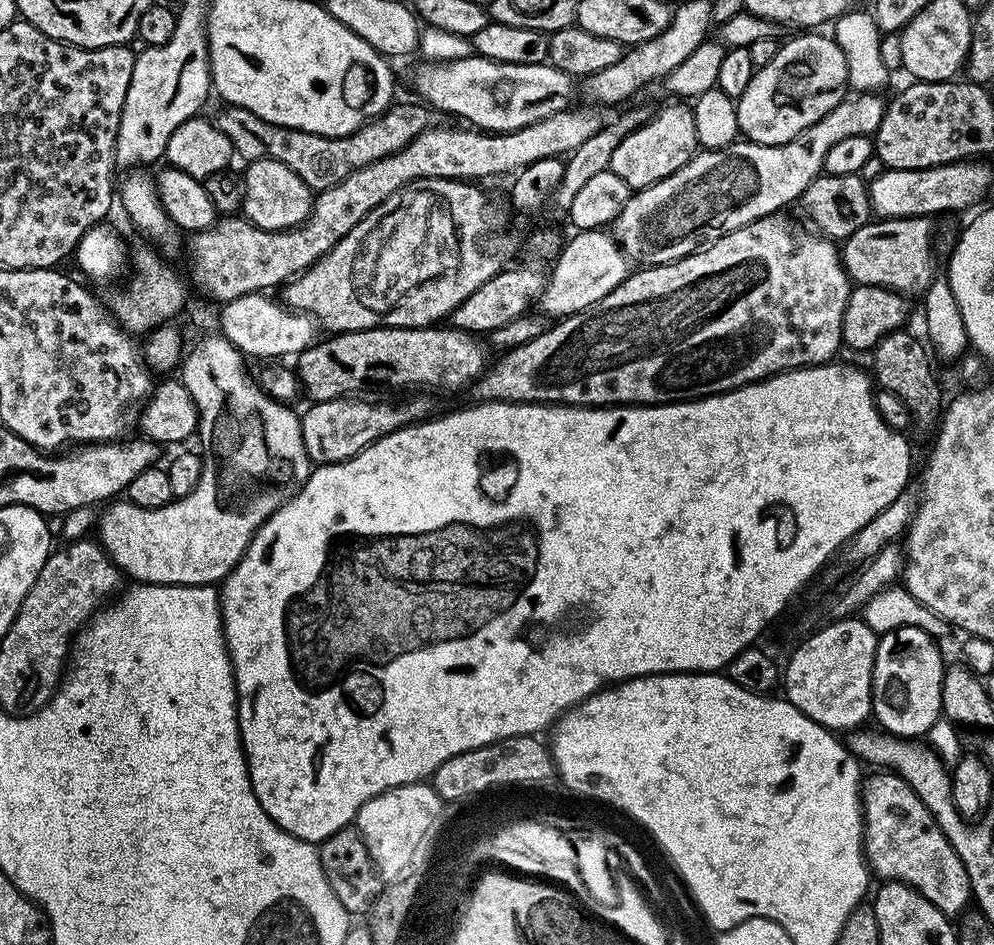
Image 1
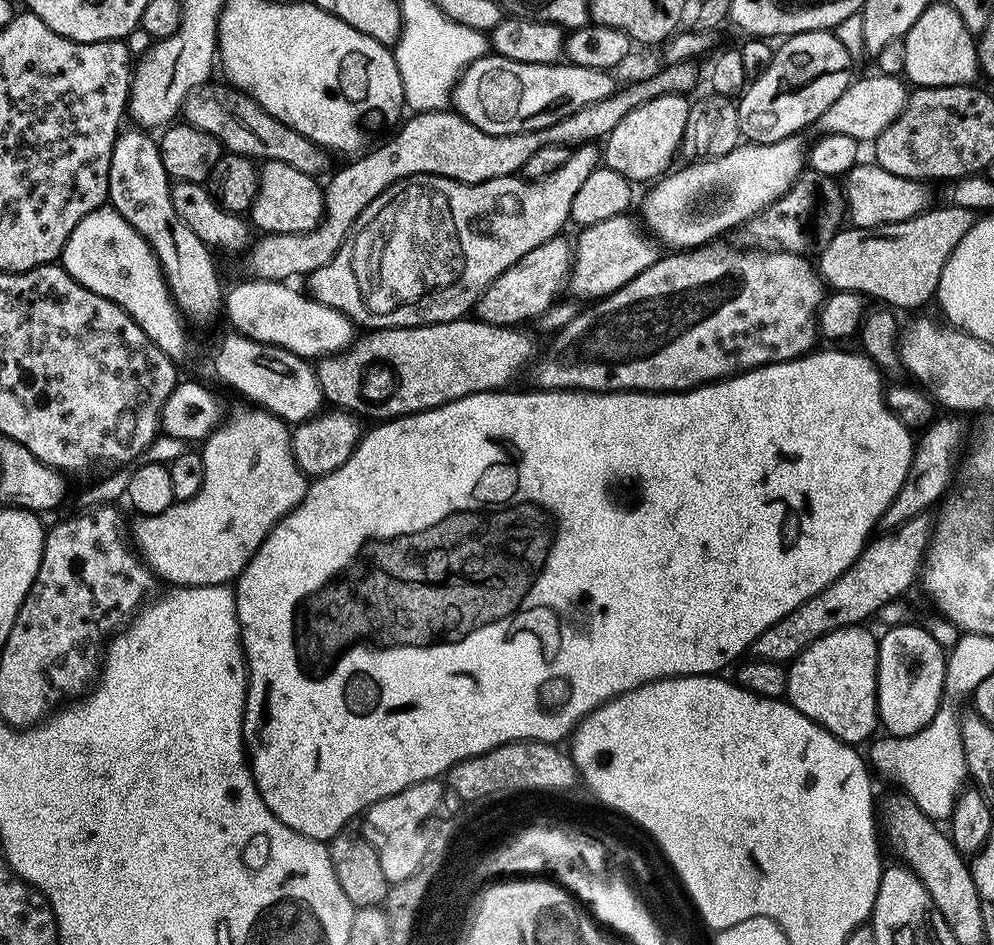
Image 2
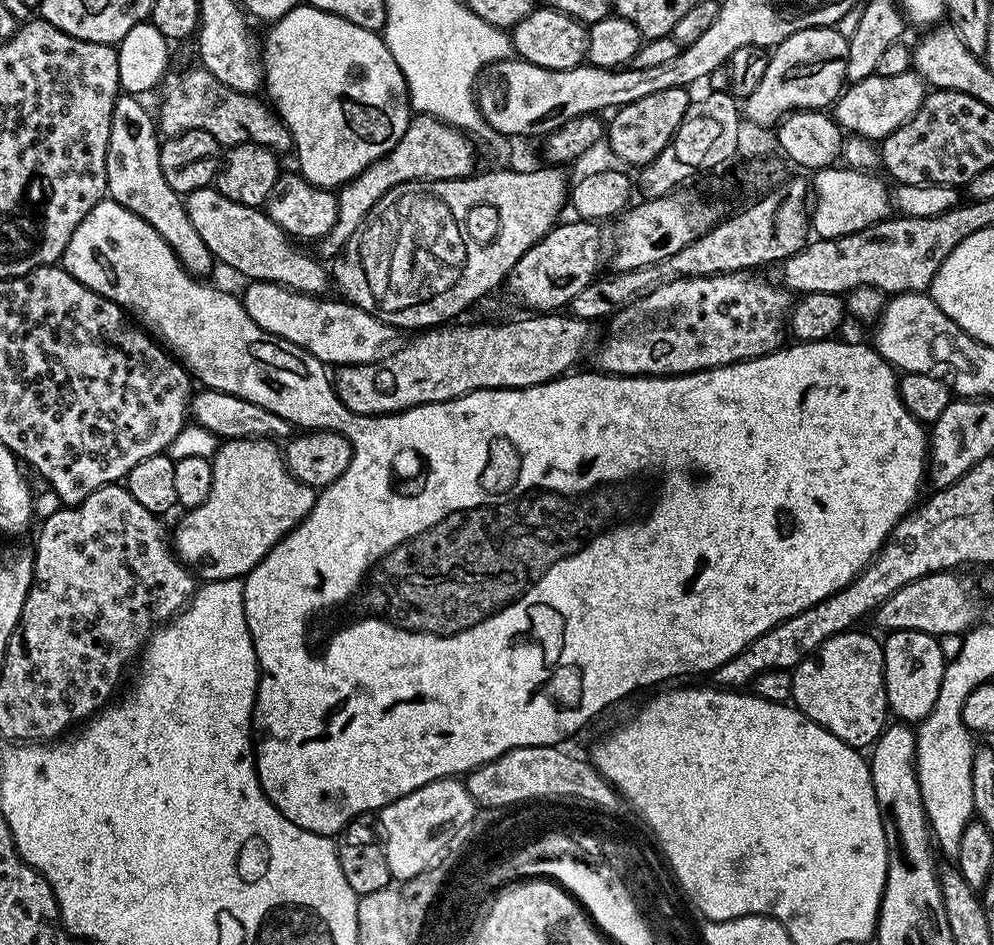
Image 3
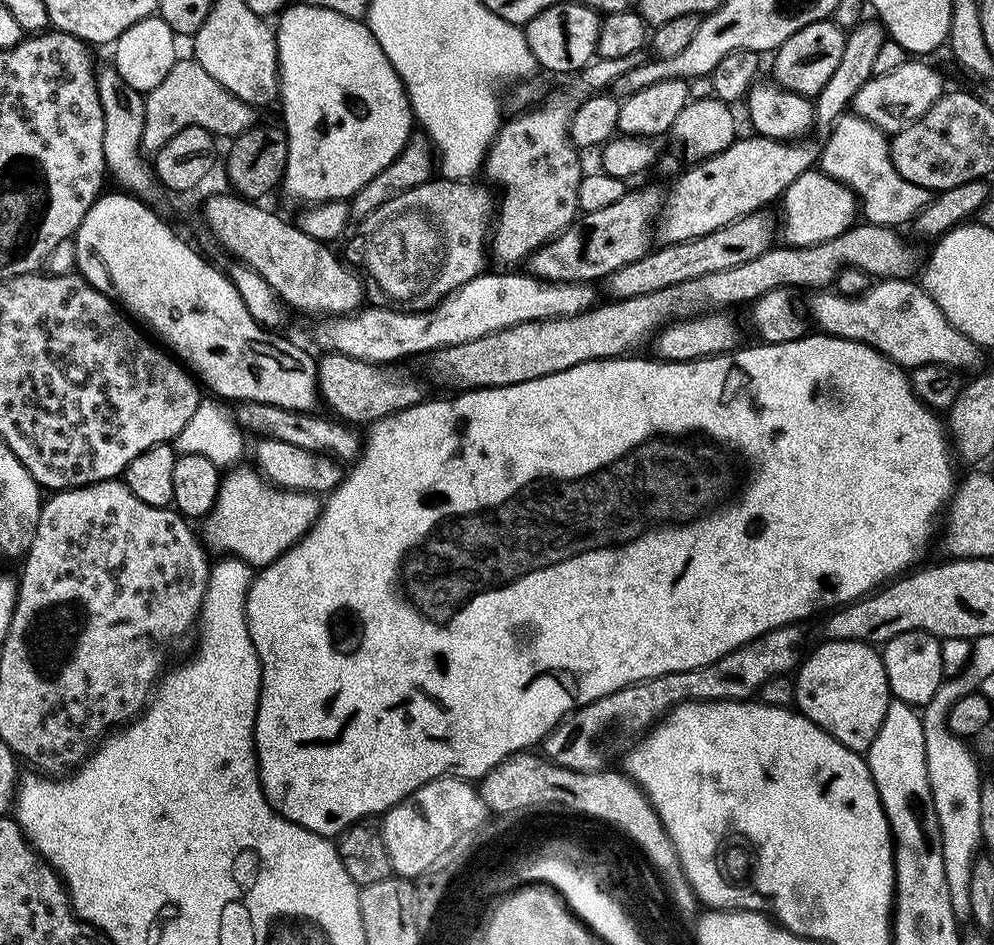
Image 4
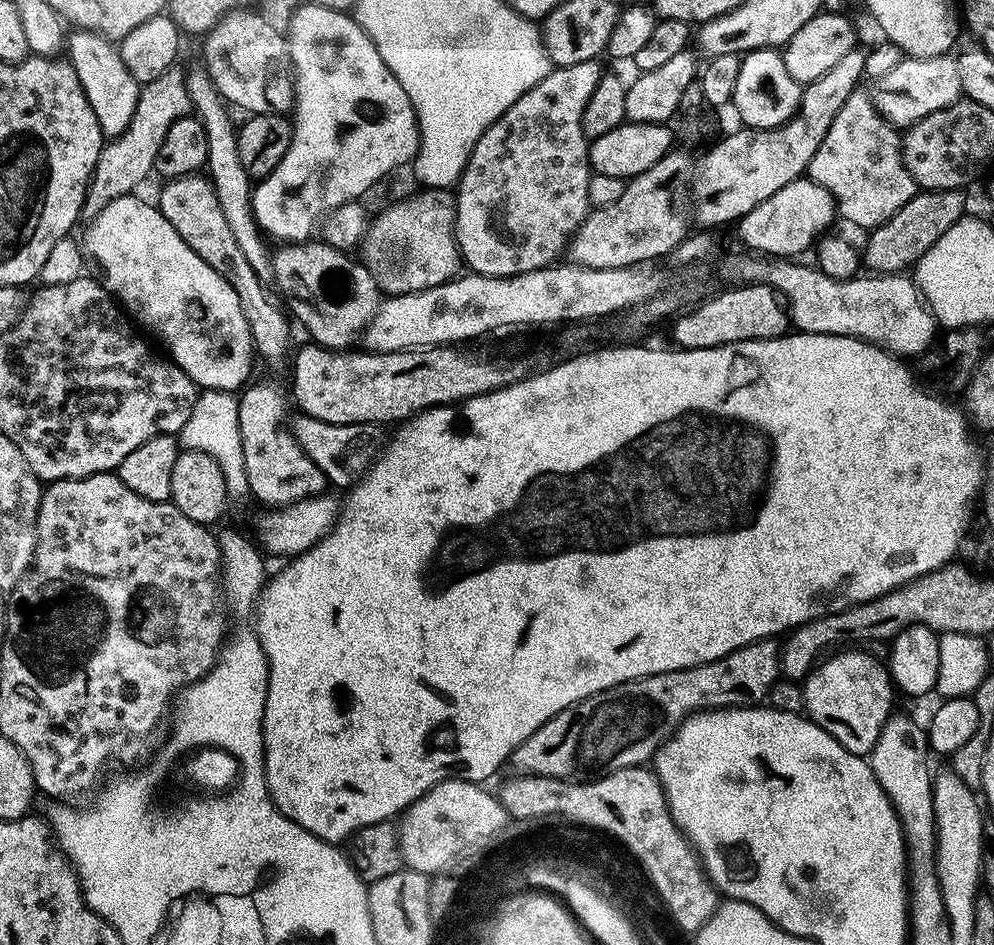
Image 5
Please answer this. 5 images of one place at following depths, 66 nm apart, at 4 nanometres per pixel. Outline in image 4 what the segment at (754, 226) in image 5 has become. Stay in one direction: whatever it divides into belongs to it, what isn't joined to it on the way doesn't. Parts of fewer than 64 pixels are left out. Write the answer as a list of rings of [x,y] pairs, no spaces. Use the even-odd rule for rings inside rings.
[[[809,170],[794,178],[794,182],[790,182],[790,186],[784,191],[783,204],[783,243],[793,248],[808,248],[811,244],[838,238],[838,234],[853,227],[858,220],[858,199],[855,193],[821,170]]]

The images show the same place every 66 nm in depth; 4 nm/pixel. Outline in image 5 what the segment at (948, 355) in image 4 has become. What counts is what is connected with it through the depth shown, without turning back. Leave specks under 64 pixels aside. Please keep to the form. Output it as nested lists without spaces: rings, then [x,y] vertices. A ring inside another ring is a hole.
[[[752,254],[744,255],[748,256],[732,256],[724,261],[721,259],[715,265],[717,274],[724,280],[730,280],[726,282],[759,282],[770,285],[783,296],[791,323],[799,331],[852,336],[855,340],[877,344],[884,351],[901,358],[923,357],[937,339],[936,317],[920,295],[911,275],[860,274],[851,280],[835,280],[816,266],[807,268],[804,264],[796,264],[800,262],[789,262],[784,258],[769,262]]]

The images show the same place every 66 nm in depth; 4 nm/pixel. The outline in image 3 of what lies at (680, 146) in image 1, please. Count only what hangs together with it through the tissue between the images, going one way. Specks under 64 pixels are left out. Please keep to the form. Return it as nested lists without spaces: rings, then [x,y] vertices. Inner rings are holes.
[[[671,88],[658,90],[658,94],[649,94],[646,98],[638,98],[638,102],[630,102],[626,106],[615,109],[616,116],[606,128],[606,144],[624,164],[643,166],[649,164],[672,141],[678,126],[682,122],[682,114],[686,114],[690,103],[688,88]]]

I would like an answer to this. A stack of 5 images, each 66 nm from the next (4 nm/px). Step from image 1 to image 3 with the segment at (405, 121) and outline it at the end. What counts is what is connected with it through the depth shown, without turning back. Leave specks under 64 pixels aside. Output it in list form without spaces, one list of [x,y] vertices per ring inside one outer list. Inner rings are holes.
[[[195,66],[189,72],[182,73],[165,94],[160,104],[160,116],[158,112],[158,128],[165,137],[177,136],[186,130],[206,130],[206,134],[214,134],[221,146],[257,144],[277,154],[291,153],[294,145],[290,130],[279,115],[258,97],[250,92],[231,89],[207,69]]]

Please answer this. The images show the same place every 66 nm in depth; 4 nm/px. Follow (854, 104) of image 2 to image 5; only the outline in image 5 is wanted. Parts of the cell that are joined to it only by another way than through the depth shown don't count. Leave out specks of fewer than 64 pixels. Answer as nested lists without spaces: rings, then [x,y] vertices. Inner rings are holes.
[[[952,54],[943,56],[908,56],[886,74],[886,78],[875,81],[870,95],[877,111],[897,129],[906,130],[914,122],[926,118],[926,114],[934,114],[934,110],[942,110],[956,100],[961,99],[958,82],[958,66]]]

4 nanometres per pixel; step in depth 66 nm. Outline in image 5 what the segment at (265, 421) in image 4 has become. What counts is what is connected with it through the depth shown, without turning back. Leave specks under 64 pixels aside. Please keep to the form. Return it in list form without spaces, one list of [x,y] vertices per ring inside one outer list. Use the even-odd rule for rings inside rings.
[[[296,414],[290,423],[292,436],[302,446],[302,450],[322,470],[325,481],[336,488],[351,489],[372,466],[382,448],[381,429],[375,424],[335,424],[322,422],[322,418],[314,418]]]

